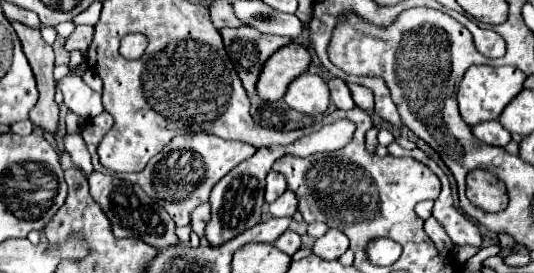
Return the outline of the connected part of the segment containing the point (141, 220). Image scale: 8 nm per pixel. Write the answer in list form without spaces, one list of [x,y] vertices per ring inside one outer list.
[[[96,171],[88,177],[88,181],[90,181],[90,195],[96,203],[100,203],[102,211],[112,221],[112,231],[116,237],[140,237],[142,241],[148,241],[150,245],[160,249],[180,245],[180,239],[174,233],[172,217],[160,205],[152,203],[150,197],[138,185]]]

